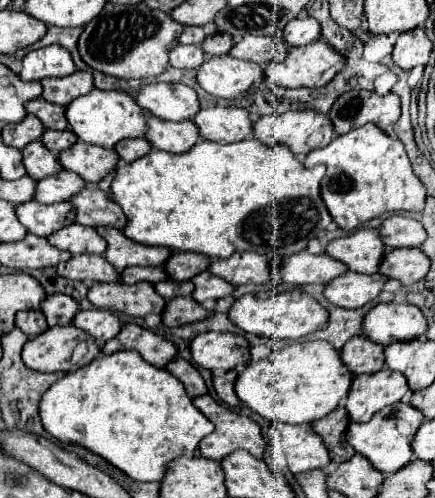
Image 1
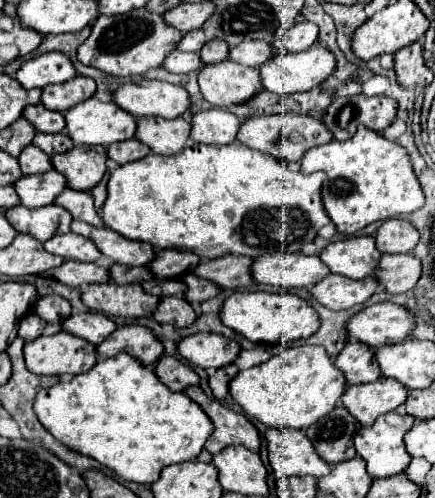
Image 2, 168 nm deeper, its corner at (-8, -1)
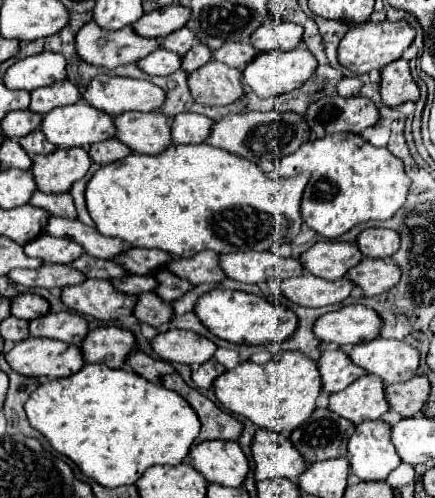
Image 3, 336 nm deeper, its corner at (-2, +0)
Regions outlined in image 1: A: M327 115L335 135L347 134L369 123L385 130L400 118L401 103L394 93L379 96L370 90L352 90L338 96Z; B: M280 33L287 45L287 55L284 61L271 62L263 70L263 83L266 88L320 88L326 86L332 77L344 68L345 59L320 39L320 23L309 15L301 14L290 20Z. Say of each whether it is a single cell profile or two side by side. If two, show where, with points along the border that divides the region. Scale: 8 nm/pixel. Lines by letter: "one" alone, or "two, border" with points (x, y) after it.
A: one
B: two, border (319, 39), (314, 39), (304, 45), (287, 47)

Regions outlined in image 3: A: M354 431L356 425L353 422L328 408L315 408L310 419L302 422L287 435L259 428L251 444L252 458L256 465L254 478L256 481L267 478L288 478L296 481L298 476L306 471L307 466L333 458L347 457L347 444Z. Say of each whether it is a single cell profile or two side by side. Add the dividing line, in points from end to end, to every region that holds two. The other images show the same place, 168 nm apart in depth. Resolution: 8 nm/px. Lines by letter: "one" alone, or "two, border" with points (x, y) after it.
A: two, border (287, 435), (290, 443), (307, 465)

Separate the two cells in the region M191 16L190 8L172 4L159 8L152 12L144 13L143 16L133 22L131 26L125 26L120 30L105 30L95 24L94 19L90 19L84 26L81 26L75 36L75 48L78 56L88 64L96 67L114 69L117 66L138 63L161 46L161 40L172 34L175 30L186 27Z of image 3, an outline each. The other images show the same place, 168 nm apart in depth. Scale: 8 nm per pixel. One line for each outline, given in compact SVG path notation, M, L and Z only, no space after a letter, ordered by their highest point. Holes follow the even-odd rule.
M176 2L170 6L165 6L165 8L144 13L139 20L132 23L131 27L136 34L143 38L163 40L165 36L172 34L175 30L186 27L186 22L190 16L190 8L180 6Z
M90 19L81 26L75 36L75 48L78 56L88 64L96 67L114 69L117 66L138 63L161 46L161 40L155 38L143 38L134 32L131 26L125 26L120 30L105 30Z

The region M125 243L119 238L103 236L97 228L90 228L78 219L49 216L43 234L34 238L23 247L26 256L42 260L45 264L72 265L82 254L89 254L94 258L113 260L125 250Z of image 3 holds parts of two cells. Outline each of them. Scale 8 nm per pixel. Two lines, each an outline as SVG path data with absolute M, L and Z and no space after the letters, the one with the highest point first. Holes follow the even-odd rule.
M49 216L43 233L74 240L85 254L98 259L113 260L126 247L119 238L103 236L97 228L90 228L78 219Z
M43 233L23 247L26 256L42 260L45 264L72 265L74 260L85 254L84 249L74 240L49 236Z

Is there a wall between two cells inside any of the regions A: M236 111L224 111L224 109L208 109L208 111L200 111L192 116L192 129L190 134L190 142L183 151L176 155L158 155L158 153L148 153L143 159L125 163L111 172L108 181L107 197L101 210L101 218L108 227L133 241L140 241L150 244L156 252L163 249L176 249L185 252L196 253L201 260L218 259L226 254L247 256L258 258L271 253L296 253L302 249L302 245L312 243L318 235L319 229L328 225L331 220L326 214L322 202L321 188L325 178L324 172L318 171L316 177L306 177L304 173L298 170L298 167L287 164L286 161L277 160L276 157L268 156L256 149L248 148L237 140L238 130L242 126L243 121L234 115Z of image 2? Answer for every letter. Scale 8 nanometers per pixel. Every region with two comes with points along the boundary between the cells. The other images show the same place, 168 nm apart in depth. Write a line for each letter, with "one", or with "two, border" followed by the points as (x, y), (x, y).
A: two, border (236, 139), (234, 142), (224, 144), (190, 141)

